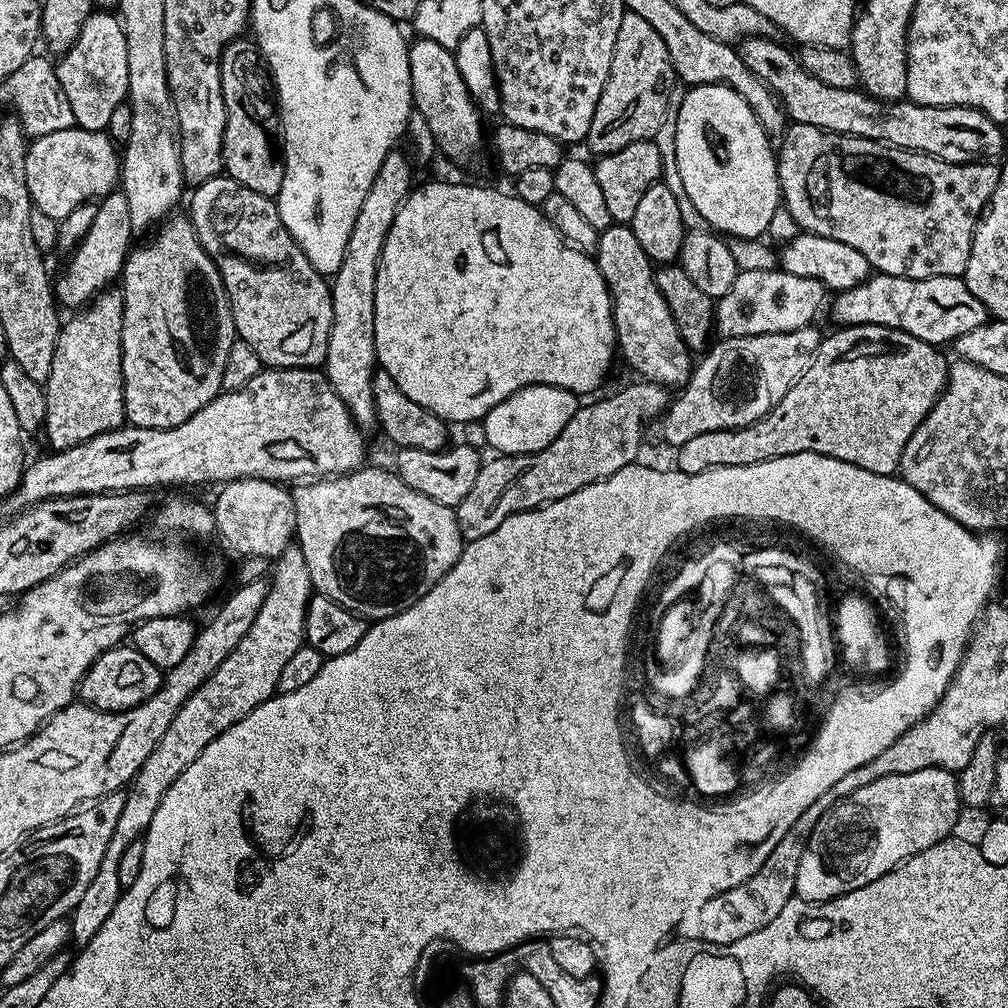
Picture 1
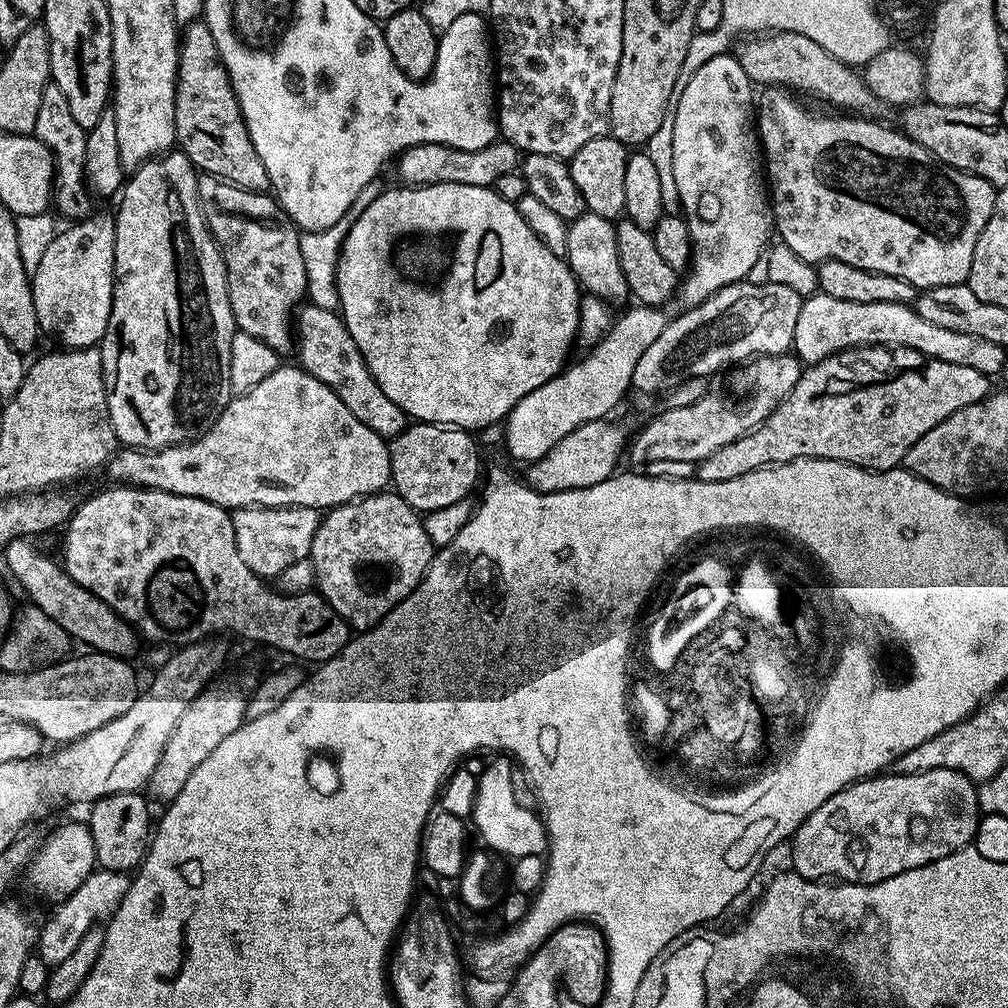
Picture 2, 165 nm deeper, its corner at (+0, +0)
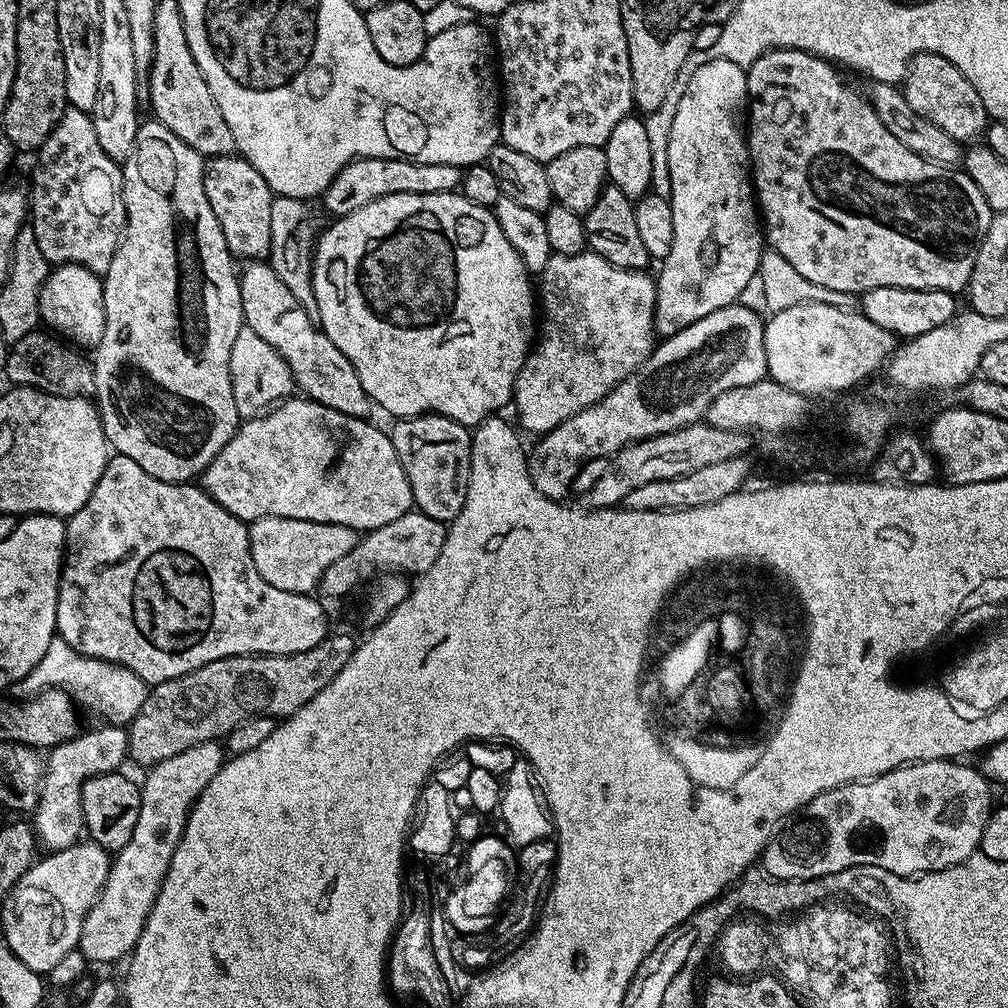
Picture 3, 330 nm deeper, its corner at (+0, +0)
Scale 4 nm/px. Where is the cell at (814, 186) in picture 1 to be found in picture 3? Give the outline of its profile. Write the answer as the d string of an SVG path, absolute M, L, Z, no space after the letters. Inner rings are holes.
M771 48L762 54L746 70L748 74L748 107L746 109L746 139L750 175L758 201L758 211L762 217L762 231L771 251L782 254L802 278L818 286L827 286L830 290L842 290L853 294L863 294L878 286L898 286L910 290L946 290L960 294L968 287L968 279L974 270L974 258L986 230L994 215L986 202L982 190L968 177L968 173L952 166L935 164L914 150L906 150L882 122L882 118L872 108L872 101L856 88L840 81L841 69L831 60L823 60L802 50L793 48Z

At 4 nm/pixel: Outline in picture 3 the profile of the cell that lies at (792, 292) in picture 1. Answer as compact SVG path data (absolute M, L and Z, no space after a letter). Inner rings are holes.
M737 302L722 310L714 310L714 314L706 314L706 318L698 318L698 322L661 339L648 357L648 361L616 386L610 394L602 397L597 404L592 404L578 414L566 418L566 422L562 422L554 430L543 433L537 439L540 441L530 448L528 456L528 473L536 489L546 498L563 501L567 497L564 495L571 490L576 475L591 460L603 461L621 452L627 444L636 444L639 440L673 432L686 427L687 424L703 421L707 417L710 404L724 391L734 387L750 386L751 383L765 379L768 376L765 325L763 315Z

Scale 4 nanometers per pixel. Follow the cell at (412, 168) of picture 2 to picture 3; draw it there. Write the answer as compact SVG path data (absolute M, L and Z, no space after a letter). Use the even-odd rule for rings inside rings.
M362 158L352 160L330 182L324 191L322 203L329 217L339 218L390 194L442 194L461 187L462 172L455 164L435 164L417 160L394 158Z

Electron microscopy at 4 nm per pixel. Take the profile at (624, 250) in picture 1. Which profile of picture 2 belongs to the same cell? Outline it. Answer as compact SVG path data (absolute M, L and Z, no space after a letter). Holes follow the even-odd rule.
M586 210L581 216L570 221L564 259L568 261L569 270L576 275L576 282L585 293L597 296L609 306L629 299L626 274L622 274L622 262L618 262L616 226L613 221L602 218L602 214Z

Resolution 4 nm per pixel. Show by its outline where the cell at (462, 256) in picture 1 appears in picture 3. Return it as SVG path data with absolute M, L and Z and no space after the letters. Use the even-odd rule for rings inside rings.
M459 191L443 192L442 194L390 194L386 198L378 198L374 202L370 202L366 206L362 206L358 210L354 210L350 214L341 216L331 221L332 225L328 229L319 233L315 243L315 251L312 258L312 282L314 296L318 300L318 314L320 315L319 325L323 328L324 333L330 338L330 342L334 342L334 346L338 346L338 350L342 350L342 354L346 354L346 358L350 358L350 362L354 366L354 370L358 370L358 378L362 382L362 390L366 390L366 394L372 399L373 405L377 409L385 408L392 415L392 418L403 418L405 416L423 416L425 414L435 414L445 416L454 422L464 425L465 428L475 429L483 420L489 416L497 415L501 410L513 403L514 393L516 391L516 379L522 370L528 353L534 344L534 329L538 324L538 300L534 295L534 280L528 271L528 267L522 262L522 258L518 254L518 250L514 250L514 246L510 244L506 238L506 234L502 230L502 226L498 224L498 218L495 211L490 208L483 208L474 202L470 202Z

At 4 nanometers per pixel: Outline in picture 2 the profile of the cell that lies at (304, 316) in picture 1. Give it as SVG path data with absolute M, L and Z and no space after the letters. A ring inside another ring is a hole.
M207 174L197 175L196 189L204 220L224 258L230 310L237 329L266 342L277 354L291 353L294 313L307 293L306 265L299 249L301 233L285 219L271 195L238 188Z

